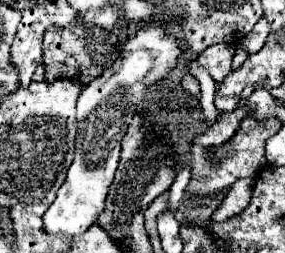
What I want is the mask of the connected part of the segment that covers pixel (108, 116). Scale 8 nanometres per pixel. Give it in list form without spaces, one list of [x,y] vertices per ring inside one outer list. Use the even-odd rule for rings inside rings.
[[[155,22],[141,28],[123,46],[121,62],[107,68],[97,80],[83,88],[77,100],[77,138],[75,158],[67,170],[67,178],[57,192],[55,202],[43,214],[43,232],[49,236],[73,236],[83,234],[97,216],[105,210],[113,172],[117,170],[121,138],[125,136],[131,118],[137,110],[137,102],[143,100],[145,88],[165,78],[175,66],[181,50],[173,36],[167,36]],[[151,74],[151,76],[149,76]]]

